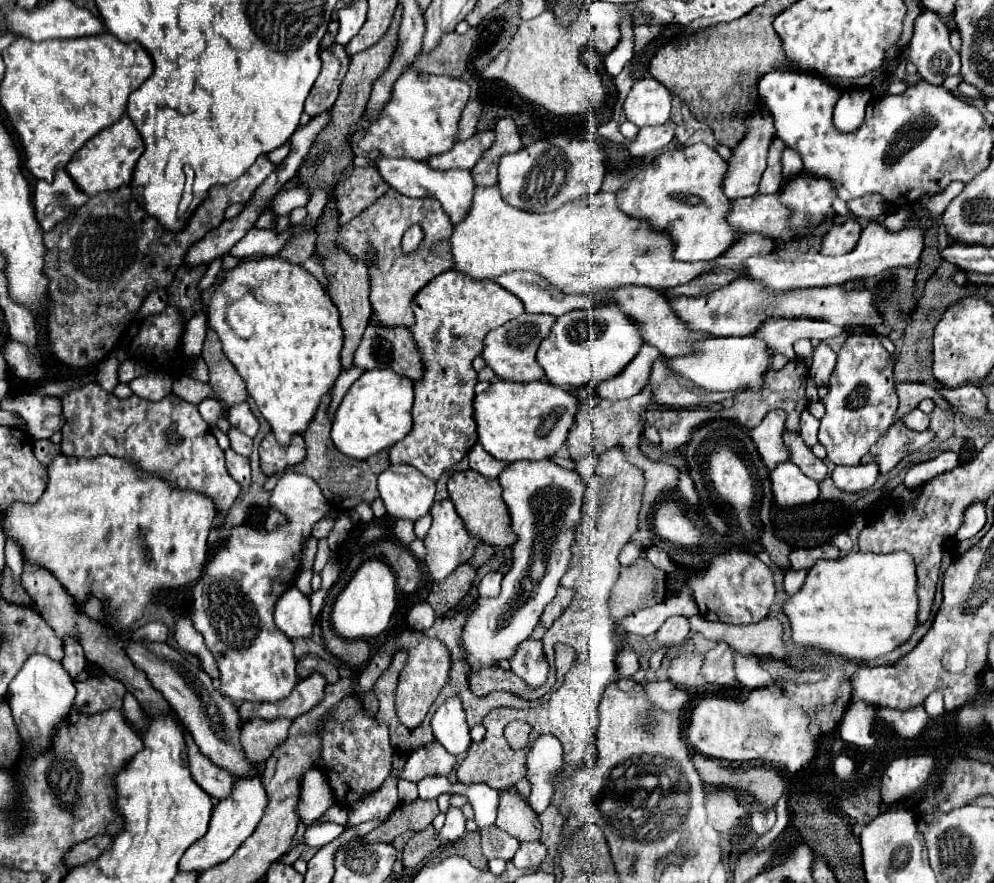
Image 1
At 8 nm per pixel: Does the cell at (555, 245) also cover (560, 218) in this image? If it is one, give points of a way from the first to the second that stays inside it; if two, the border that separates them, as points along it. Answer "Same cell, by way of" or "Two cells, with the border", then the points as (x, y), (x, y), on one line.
Same cell, by way of (561, 233)

